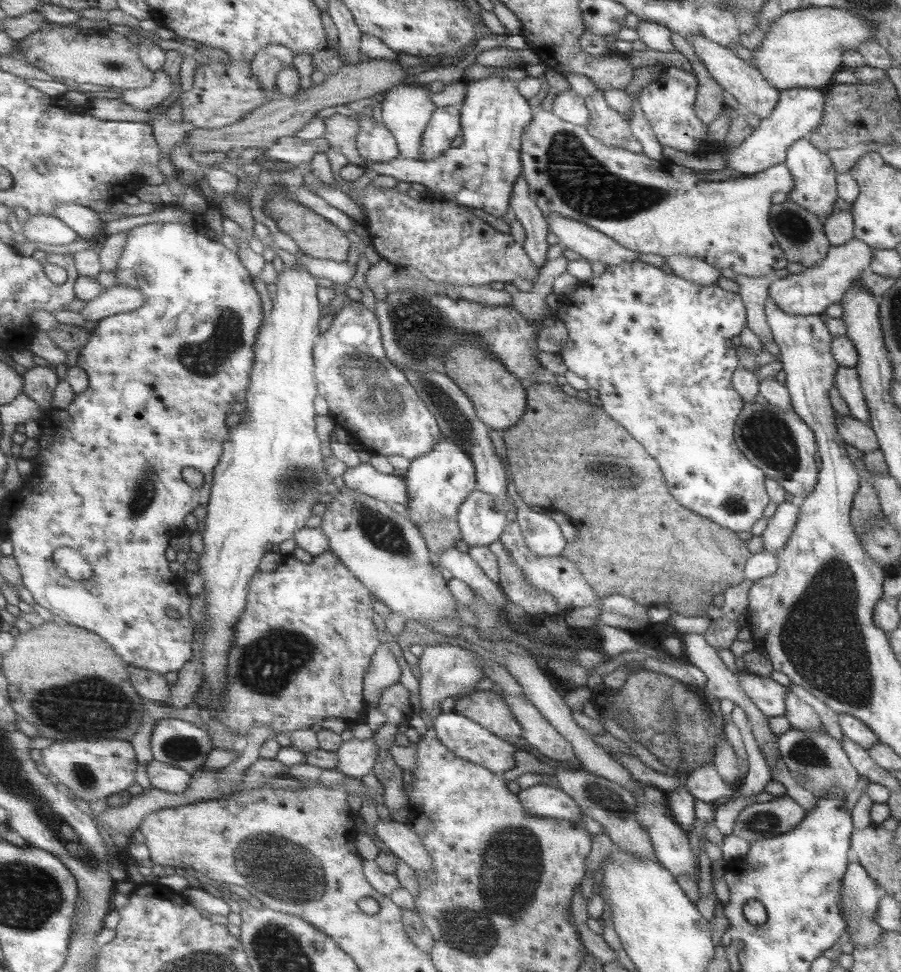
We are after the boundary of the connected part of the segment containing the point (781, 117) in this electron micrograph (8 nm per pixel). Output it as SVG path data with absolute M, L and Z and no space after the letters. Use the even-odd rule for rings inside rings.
M793 87L780 90L771 115L760 120L759 125L753 128L751 134L737 147L724 147L720 150L725 159L725 168L752 175L784 162L789 145L801 137L808 137L819 126L825 92L826 87Z

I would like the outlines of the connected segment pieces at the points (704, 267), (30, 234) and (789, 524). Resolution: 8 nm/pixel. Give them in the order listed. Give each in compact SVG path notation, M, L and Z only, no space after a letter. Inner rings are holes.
M673 256L665 259L671 272L681 278L693 281L699 285L715 285L721 273L718 268L697 258L687 256Z
M55 215L31 216L21 223L23 235L33 243L65 246L79 238L78 232Z
M781 502L775 513L768 519L765 531L761 534L763 551L774 553L782 549L792 534L798 516L798 502Z

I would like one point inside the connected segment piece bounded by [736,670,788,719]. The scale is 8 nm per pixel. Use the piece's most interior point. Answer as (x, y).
(768, 696)

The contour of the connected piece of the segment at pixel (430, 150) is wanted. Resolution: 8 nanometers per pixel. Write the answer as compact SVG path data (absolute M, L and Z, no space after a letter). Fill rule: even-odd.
M460 105L438 107L425 130L423 161L437 159L451 148L451 142L463 133L462 110Z

